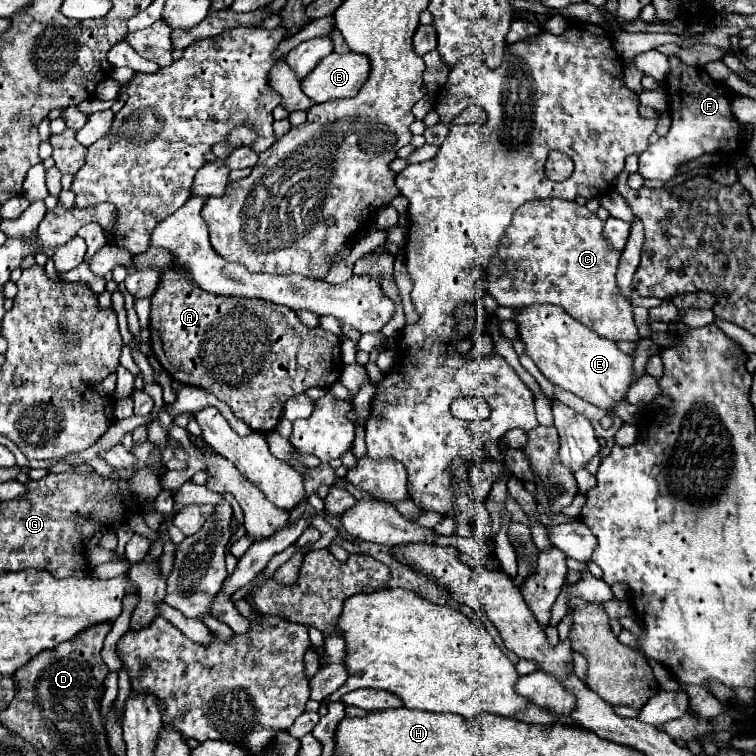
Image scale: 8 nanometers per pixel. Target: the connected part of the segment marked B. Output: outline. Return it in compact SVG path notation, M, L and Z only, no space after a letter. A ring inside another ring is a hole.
M336 54L322 58L316 68L302 80L302 92L314 102L352 98L366 82L370 60L362 54Z

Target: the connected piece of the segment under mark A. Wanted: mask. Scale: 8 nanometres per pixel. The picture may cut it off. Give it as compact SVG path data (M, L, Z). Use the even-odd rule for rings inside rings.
M164 272L164 284L160 284L160 288L154 292L152 300L152 314L150 314L150 346L154 356L158 358L158 362L164 366L164 370L172 376L172 380L176 382L186 382L198 388L204 388L208 392L212 392L218 400L226 402L234 416L238 416L240 420L244 420L250 428L264 428L264 434L272 432L276 428L276 424L282 418L282 410L284 410L284 402L296 394L302 394L306 388L310 386L318 386L318 388L330 388L334 382L338 382L340 372L342 372L342 340L322 328L308 328L300 322L300 318L296 316L296 312L292 312L290 308L280 308L278 304L268 304L266 300L228 300L228 298L220 298L220 296L208 296L208 292L200 292L200 288L196 288L192 284L192 280L188 280L188 276L184 276L182 272Z

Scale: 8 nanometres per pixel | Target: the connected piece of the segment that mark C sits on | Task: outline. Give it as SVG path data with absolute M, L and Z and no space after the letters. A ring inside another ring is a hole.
M560 198L522 204L508 226L496 256L484 266L486 290L500 306L556 304L598 336L638 342L634 312L616 284L620 252L602 236L604 222L586 206Z

